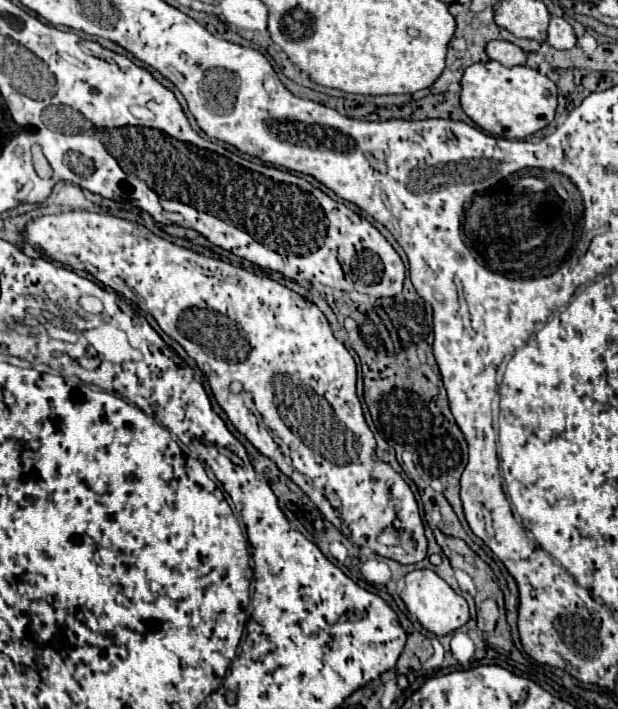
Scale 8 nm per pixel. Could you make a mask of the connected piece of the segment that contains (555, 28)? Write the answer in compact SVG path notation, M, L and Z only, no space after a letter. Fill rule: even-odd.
M552 16L548 26L548 44L558 50L570 50L576 46L576 34L574 28L558 16Z

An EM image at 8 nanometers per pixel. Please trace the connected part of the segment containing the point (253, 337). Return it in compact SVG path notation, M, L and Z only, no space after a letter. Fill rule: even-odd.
M74 210L40 216L24 226L22 238L46 258L72 270L90 272L98 282L110 286L114 292L138 304L138 308L152 314L164 334L176 340L188 356L196 360L216 402L222 406L234 428L246 436L258 452L274 460L276 466L310 496L324 518L340 528L348 540L358 546L370 546L378 556L392 558L400 564L416 564L426 558L428 540L424 536L418 502L410 486L390 464L374 460L376 440L364 420L356 396L356 362L346 346L334 338L326 316L316 304L270 276L257 275L240 266L176 246L152 234L146 226L112 214ZM236 380L240 380L244 390L252 394L258 412L264 416L264 424L260 424L258 416L246 406Z

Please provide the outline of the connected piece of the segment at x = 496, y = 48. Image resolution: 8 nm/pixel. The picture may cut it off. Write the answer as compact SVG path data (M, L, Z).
M492 40L486 46L486 54L490 60L496 60L504 66L516 66L516 64L526 64L526 52L506 40Z

